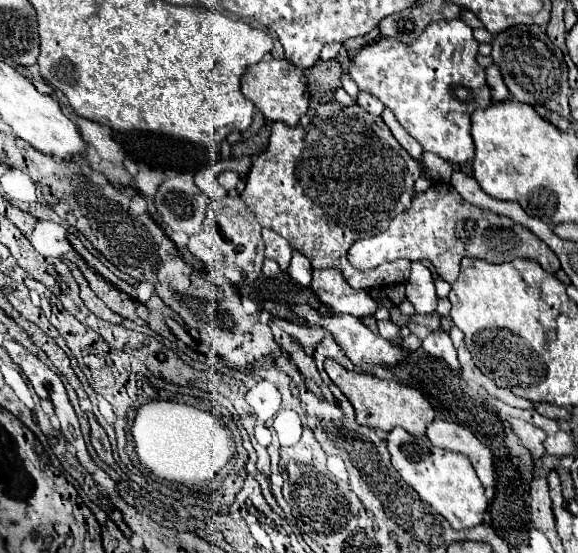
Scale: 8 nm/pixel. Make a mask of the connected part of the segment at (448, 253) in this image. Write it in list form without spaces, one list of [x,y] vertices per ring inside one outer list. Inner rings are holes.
[[[433,183],[433,187],[425,193],[417,193],[411,207],[397,215],[383,233],[369,239],[359,239],[349,249],[351,265],[361,271],[375,269],[377,265],[395,261],[399,257],[411,261],[429,261],[437,275],[449,283],[455,283],[459,261],[463,257],[475,257],[489,263],[507,263],[517,257],[535,259],[549,273],[557,273],[561,267],[553,249],[535,237],[527,227],[509,217],[465,203],[461,195],[447,183]]]

